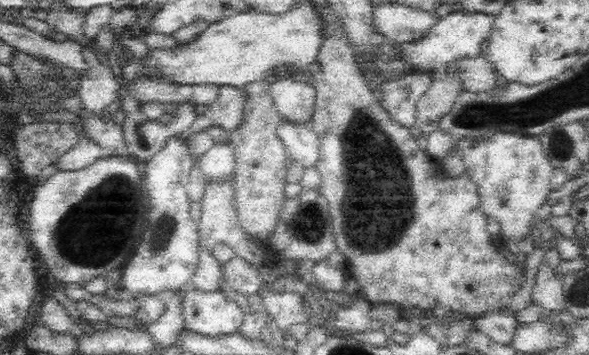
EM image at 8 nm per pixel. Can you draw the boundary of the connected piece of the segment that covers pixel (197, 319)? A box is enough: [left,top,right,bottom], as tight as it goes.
[146,285,244,333]

